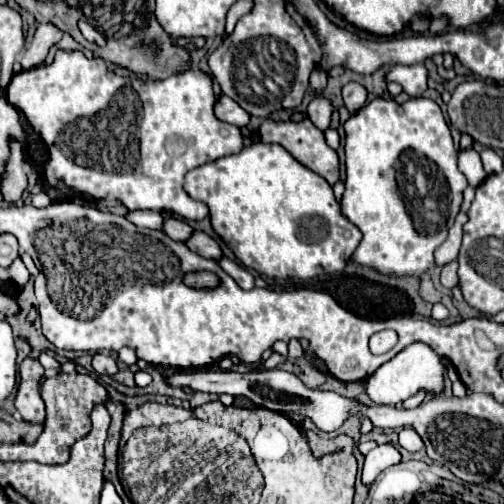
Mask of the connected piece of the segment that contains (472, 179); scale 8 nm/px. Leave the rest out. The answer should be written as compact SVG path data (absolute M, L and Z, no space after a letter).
M470 147L470 149L464 149L458 157L458 167L460 171L466 175L468 183L472 187L478 187L482 181L484 181L484 169L482 169L482 161L480 161L480 155Z

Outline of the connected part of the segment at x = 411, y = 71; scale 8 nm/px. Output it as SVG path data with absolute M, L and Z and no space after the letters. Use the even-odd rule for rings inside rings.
M396 65L390 69L386 79L398 81L410 97L420 97L428 87L424 65Z

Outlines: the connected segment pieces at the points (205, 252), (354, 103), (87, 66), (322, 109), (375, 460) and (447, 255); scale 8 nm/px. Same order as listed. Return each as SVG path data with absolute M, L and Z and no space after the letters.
M192 231L192 235L184 241L184 245L190 251L194 251L194 253L206 257L206 259L218 259L222 255L218 243L212 237L208 237L206 233L202 233L202 231Z
M348 83L342 87L342 99L350 113L356 113L360 107L364 107L366 97L368 97L368 91L360 83Z
M56 51L50 65L14 75L6 97L24 113L48 145L50 159L44 167L46 177L54 177L94 199L116 199L130 211L166 209L182 219L204 219L208 207L184 193L184 175L194 167L242 151L240 129L214 117L212 107L216 95L212 91L212 79L200 69L190 69L164 81L144 81L134 75L120 77L108 71L100 57L88 59L82 51Z
M316 97L310 105L308 105L308 117L310 117L310 121L318 127L318 129L328 129L328 125L330 125L330 115L332 115L332 105L330 105L330 101L328 99L324 99L324 97Z
M378 445L372 449L366 459L364 459L364 469L362 469L362 483L370 485L382 469L400 463L400 453L394 445Z
M462 211L458 213L454 225L450 227L450 235L448 239L436 249L436 265L446 265L448 261L458 257L458 249L460 249L460 239L462 239L462 225L468 221L468 215Z

